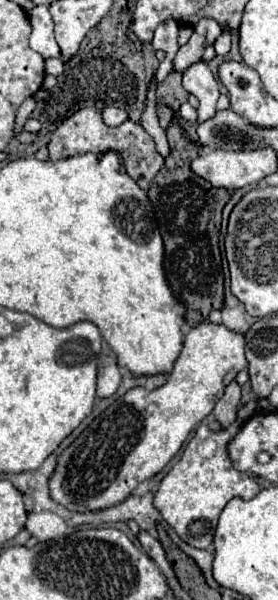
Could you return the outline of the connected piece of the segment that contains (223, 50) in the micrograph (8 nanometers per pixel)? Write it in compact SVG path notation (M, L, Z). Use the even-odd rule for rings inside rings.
M224 29L224 33L216 39L214 49L216 49L218 55L226 55L230 51L230 31L228 29Z

